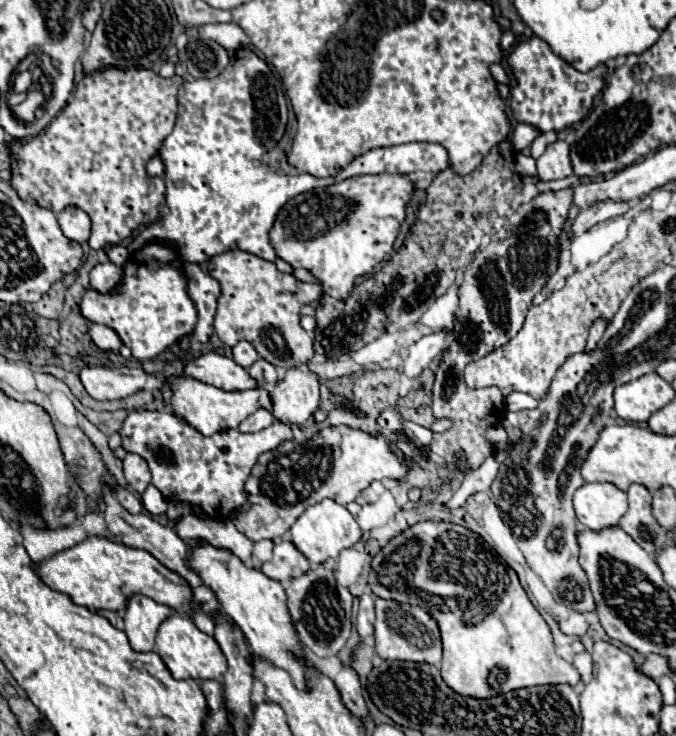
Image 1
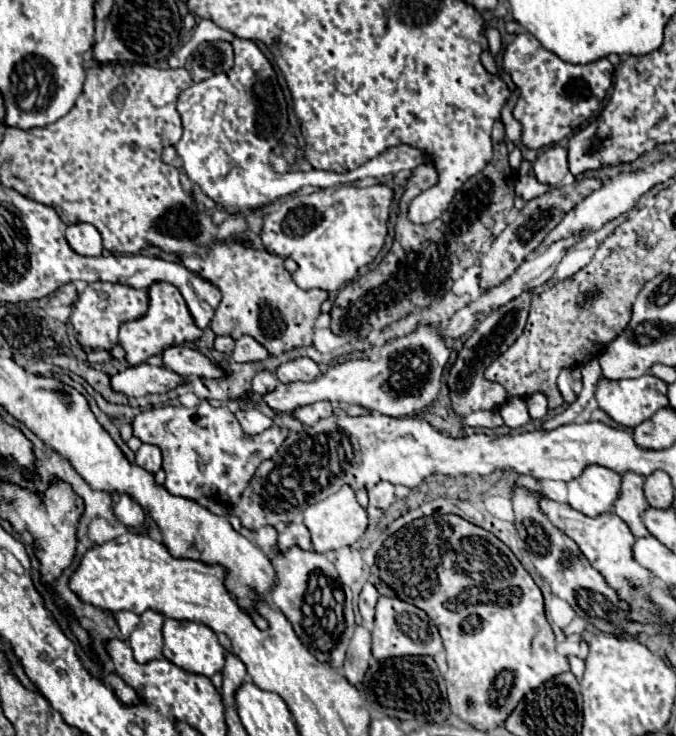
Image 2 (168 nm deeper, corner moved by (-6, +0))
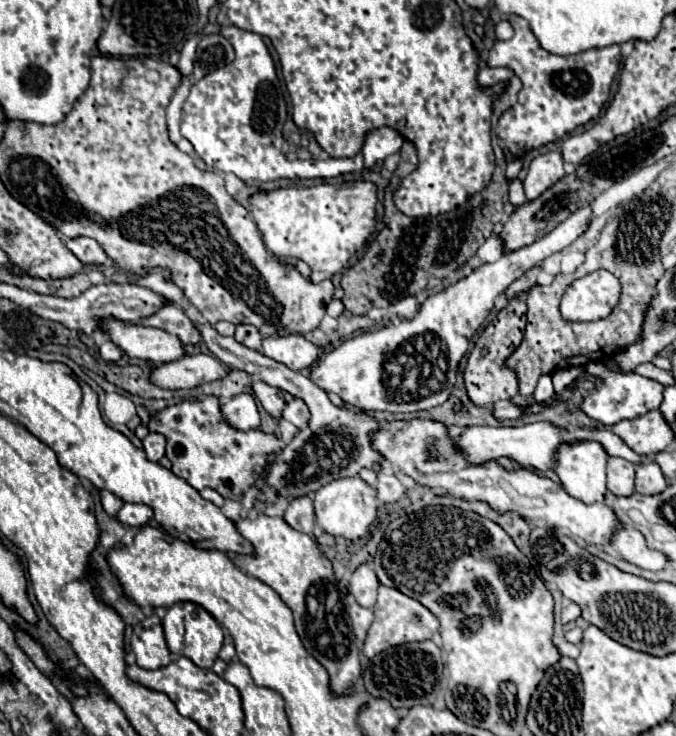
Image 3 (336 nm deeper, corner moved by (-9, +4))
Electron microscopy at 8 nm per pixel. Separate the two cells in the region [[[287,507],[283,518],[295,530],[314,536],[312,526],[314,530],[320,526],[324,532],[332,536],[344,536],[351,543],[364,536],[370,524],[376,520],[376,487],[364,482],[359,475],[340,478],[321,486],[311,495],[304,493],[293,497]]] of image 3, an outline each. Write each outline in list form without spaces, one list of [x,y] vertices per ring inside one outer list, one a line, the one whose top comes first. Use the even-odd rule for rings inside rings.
[[[359,475],[328,482],[311,494],[311,500],[315,510],[316,528],[319,529],[320,526],[332,536],[344,536],[350,543],[364,536],[370,524],[376,520],[376,487],[364,482]]]
[[[304,493],[302,496],[293,497],[287,507],[283,518],[288,522],[288,525],[291,525],[295,530],[303,532],[303,534],[314,536],[315,533],[312,531],[312,526],[315,530],[316,523],[311,495]]]

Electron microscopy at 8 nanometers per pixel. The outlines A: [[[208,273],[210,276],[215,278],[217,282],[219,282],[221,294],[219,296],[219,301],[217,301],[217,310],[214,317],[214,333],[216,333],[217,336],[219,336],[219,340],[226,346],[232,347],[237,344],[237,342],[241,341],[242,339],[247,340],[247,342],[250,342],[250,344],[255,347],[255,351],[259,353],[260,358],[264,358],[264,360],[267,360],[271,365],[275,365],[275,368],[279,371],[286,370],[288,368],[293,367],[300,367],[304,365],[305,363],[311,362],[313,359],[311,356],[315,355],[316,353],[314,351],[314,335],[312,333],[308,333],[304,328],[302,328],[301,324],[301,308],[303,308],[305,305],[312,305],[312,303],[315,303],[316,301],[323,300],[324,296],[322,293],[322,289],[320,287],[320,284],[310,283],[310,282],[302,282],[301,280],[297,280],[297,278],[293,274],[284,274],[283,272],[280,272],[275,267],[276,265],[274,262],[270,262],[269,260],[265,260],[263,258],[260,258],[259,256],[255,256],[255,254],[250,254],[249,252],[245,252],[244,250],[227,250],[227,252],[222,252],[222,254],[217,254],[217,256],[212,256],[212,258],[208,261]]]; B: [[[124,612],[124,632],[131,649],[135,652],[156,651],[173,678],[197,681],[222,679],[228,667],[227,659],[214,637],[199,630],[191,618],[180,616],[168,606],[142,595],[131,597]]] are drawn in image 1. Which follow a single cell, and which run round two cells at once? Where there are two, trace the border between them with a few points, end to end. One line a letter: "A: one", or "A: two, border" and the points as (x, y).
A: one
B: two, border (173, 612), (157, 628), (155, 634), (156, 650)

